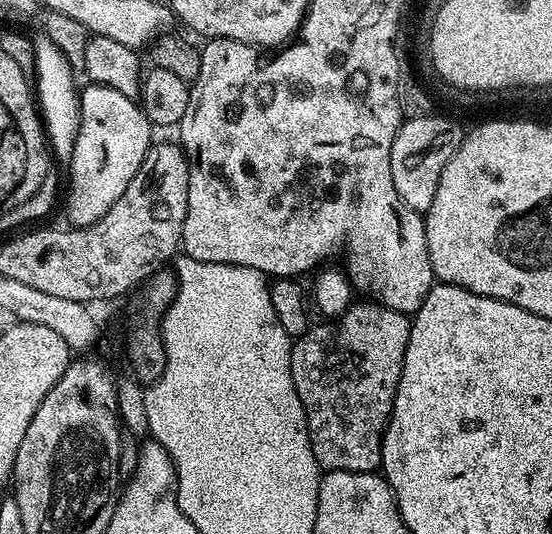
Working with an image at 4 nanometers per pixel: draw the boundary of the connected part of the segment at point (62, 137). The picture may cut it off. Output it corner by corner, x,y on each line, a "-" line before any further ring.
44,30
38,35
33,35
34,51
36,52
37,72
34,80
36,83
36,98
42,115
49,147
53,157
69,165
75,152
76,136
81,126
81,97
78,87
74,82
75,73
71,70
67,58
63,56
52,38

